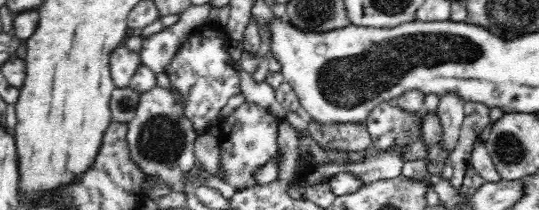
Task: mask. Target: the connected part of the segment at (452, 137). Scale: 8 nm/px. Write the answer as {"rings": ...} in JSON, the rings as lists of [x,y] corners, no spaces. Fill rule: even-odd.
{"rings":[[[451,91],[439,96],[437,107],[437,121],[441,121],[443,137],[441,144],[446,152],[452,152],[459,139],[459,134],[464,121],[464,103],[461,95]]]}

